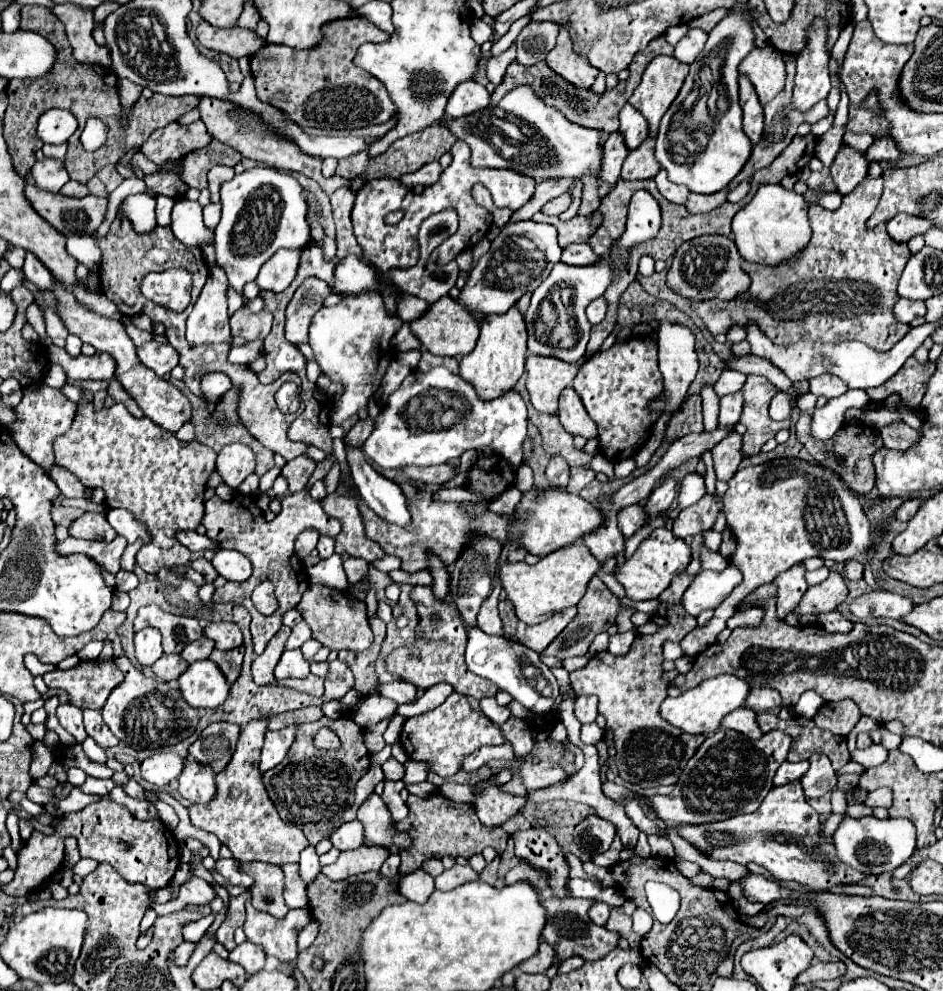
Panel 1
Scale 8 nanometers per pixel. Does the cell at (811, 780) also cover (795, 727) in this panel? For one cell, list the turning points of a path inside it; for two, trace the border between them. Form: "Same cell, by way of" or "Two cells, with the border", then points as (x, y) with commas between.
Two cells, with the border (808, 761), (808, 759), (813, 754), (825, 754), (825, 756), (827, 756), (827, 758), (829, 758), (829, 760), (831, 761), (833, 768), (838, 772)

